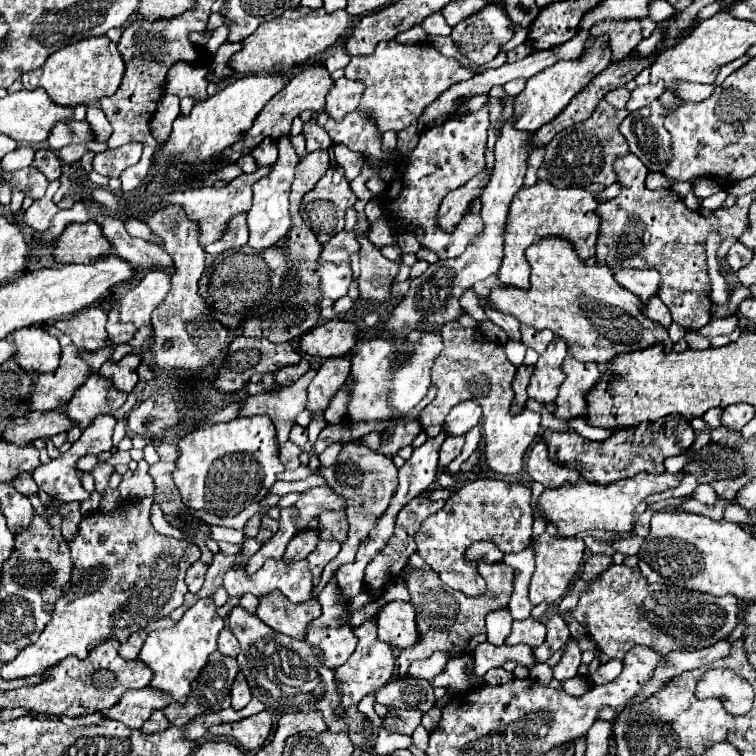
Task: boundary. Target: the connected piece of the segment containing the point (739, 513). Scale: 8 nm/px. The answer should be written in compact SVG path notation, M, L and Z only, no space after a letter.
M732 504L732 506L726 508L724 518L730 520L730 522L734 522L734 524L744 526L744 524L748 524L748 520L750 520L750 512L746 512L746 510L742 510L742 508L738 508L738 506Z

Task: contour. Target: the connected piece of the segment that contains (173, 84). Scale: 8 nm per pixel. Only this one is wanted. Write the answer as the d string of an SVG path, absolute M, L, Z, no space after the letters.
M176 62L172 66L172 70L168 72L168 84L166 84L166 92L176 94L178 98L184 96L192 96L196 100L204 100L206 98L206 66L200 64L190 64L190 62Z

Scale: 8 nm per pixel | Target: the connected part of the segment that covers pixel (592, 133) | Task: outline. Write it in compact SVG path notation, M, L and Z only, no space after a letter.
M600 100L600 106L592 112L592 116L574 128L562 130L552 138L552 142L546 146L544 162L538 170L540 180L548 180L558 188L564 186L588 186L588 184L604 184L610 186L616 182L614 162L630 153L628 142L624 142L622 134L618 132L618 124L626 118L626 109L618 109L610 106L606 100Z

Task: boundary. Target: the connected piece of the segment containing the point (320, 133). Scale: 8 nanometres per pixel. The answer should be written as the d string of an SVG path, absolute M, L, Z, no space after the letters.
M308 120L304 124L302 136L306 138L306 152L314 152L314 150L328 150L332 146L332 140L328 138L328 132L324 128L320 128L314 120Z

